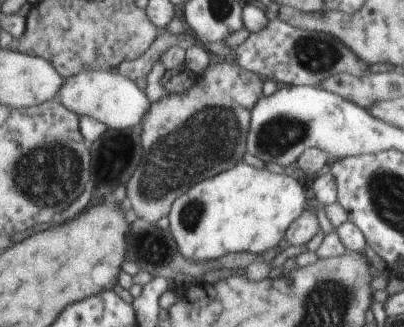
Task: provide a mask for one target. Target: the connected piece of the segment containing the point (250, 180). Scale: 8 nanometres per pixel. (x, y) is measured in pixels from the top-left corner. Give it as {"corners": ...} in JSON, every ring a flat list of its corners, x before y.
{"corners":[[240,161,230,170,225,170,212,178,195,184,188,192,170,206,169,227,165,234,171,232,173,240,177,242,179,252,191,262,215,260,227,254,237,252,253,252,255,257,284,241,284,234,289,226,305,212,305,190,298,180,286,174,275,174,266,168,255,168]]}

